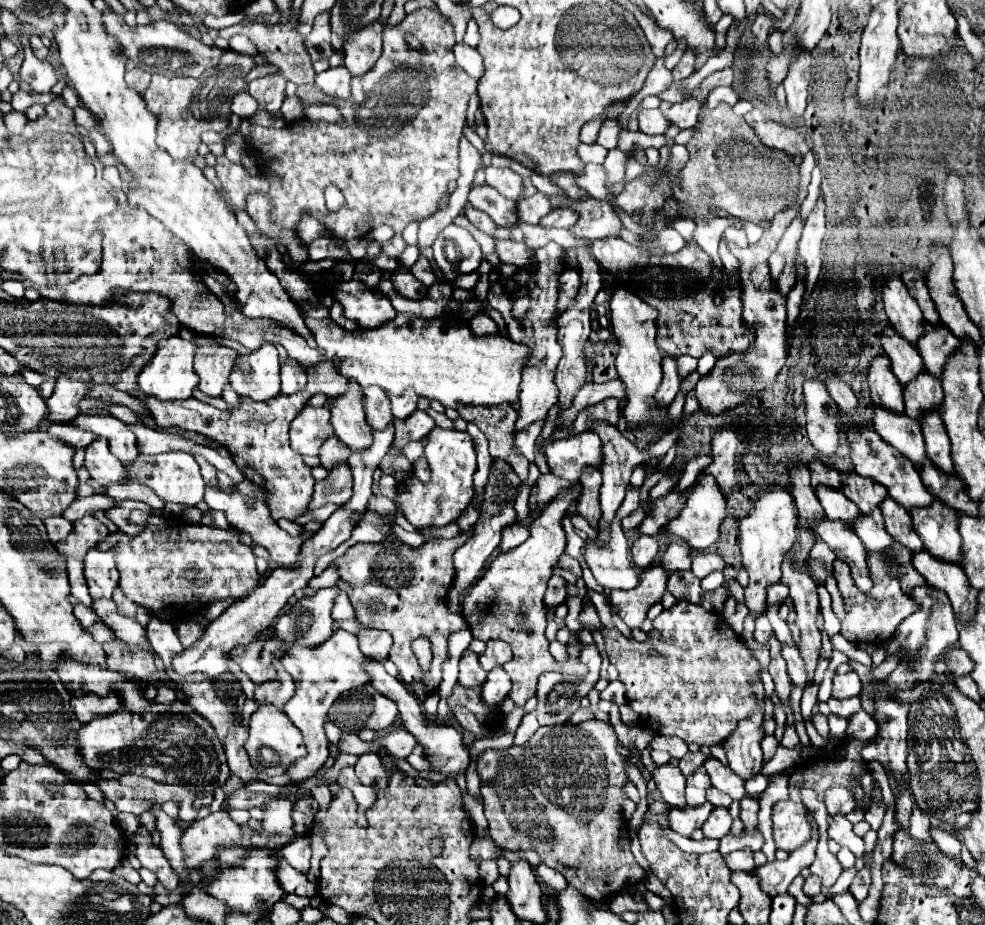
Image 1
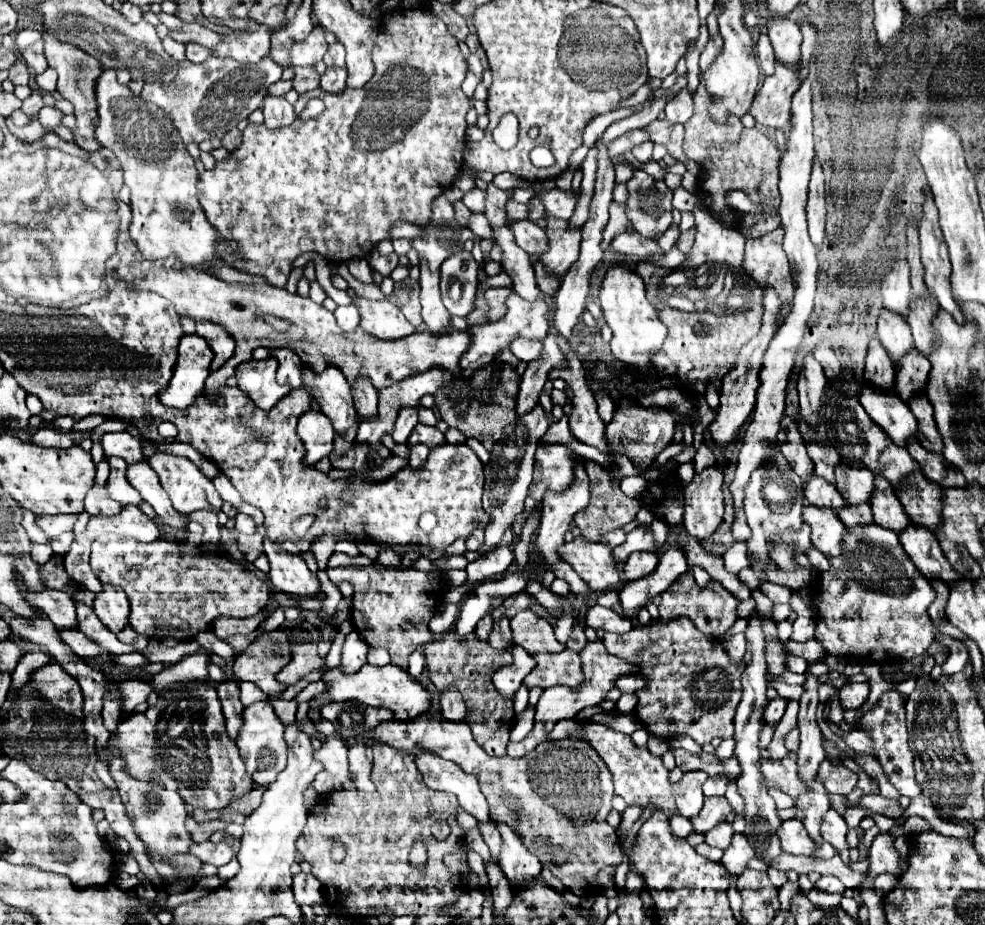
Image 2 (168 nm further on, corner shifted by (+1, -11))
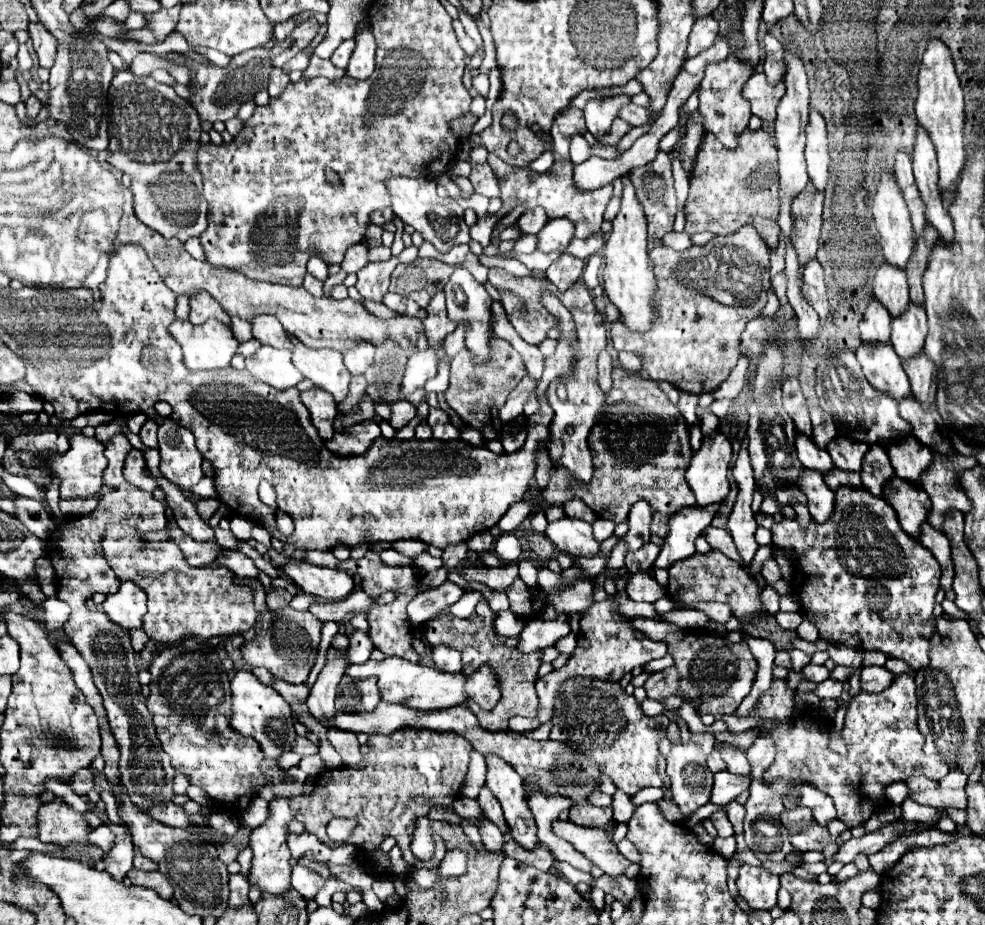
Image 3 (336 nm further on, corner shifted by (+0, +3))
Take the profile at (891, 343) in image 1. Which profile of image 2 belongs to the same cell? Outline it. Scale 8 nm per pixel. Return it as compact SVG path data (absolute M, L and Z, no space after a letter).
M881 310L877 320L877 338L887 348L893 360L901 358L913 346L911 328L907 326L907 320L899 318L899 314L891 314L891 310Z

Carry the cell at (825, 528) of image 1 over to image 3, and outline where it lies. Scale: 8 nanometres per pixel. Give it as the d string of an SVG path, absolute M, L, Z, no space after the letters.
M804 472L798 490L808 498L808 510L812 520L816 524L828 522L834 510L834 492L824 484L824 478L816 476L816 472Z

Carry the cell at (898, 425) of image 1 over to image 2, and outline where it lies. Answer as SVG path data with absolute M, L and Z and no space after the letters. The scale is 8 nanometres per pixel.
M861 386L859 396L863 408L877 422L897 446L907 446L907 438L917 432L915 416L907 402L899 402L895 394L879 394L879 390L871 390L871 386Z

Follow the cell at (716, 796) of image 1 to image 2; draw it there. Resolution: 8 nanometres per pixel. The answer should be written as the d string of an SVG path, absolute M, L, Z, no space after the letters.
M711 776L703 784L703 792L705 792L705 796L723 796L725 794L725 786L727 786L727 778L725 776Z

